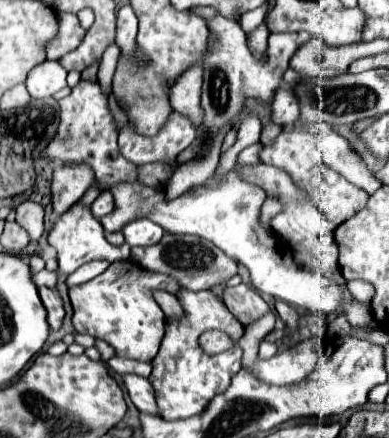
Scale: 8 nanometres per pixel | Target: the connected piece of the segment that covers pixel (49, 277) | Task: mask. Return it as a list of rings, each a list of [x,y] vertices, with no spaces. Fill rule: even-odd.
[[[43,269],[40,273],[34,275],[34,281],[36,281],[38,287],[42,287],[42,285],[46,285],[46,287],[56,287],[58,274],[57,272],[46,271],[46,269]]]

